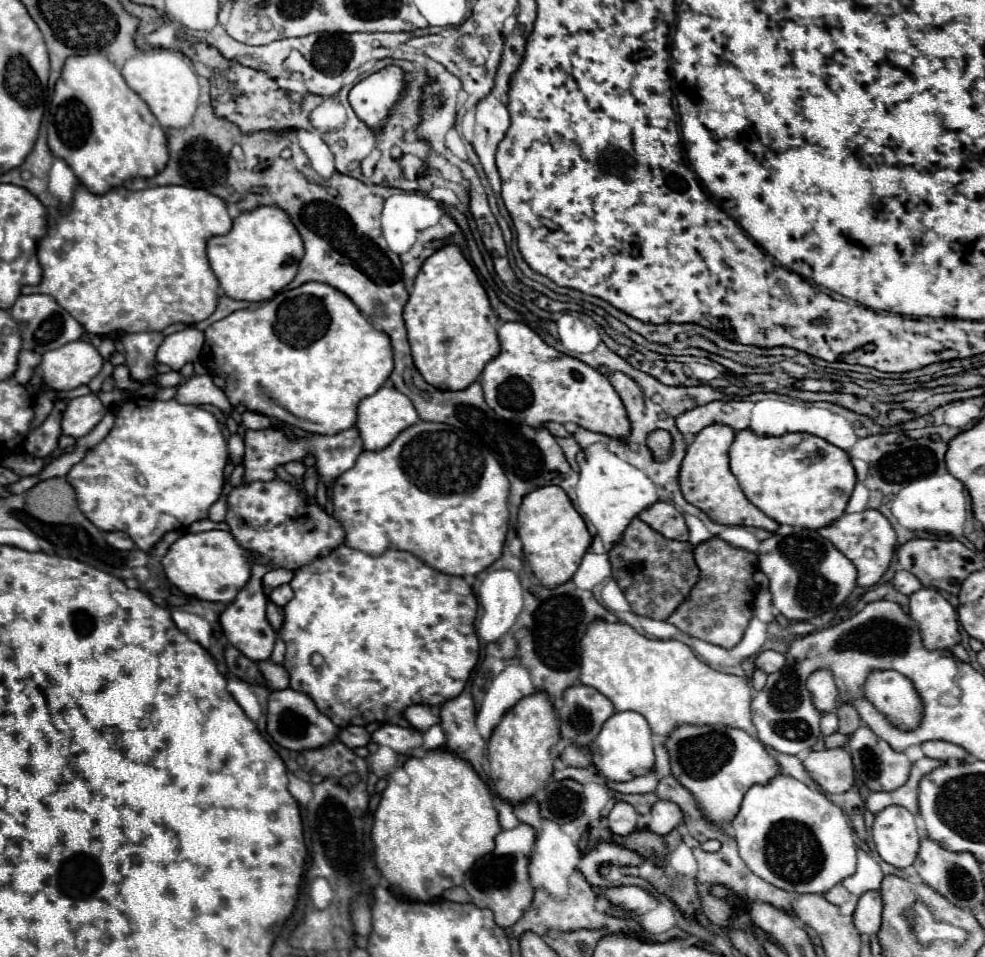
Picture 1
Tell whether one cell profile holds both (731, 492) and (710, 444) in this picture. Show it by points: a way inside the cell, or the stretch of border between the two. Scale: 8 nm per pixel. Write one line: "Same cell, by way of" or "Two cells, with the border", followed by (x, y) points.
Same cell, by way of (715, 481), (718, 469)

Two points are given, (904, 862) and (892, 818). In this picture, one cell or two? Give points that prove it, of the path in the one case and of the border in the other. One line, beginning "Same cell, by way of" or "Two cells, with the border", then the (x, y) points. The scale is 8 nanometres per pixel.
Same cell, by way of (900, 852), (899, 827)

